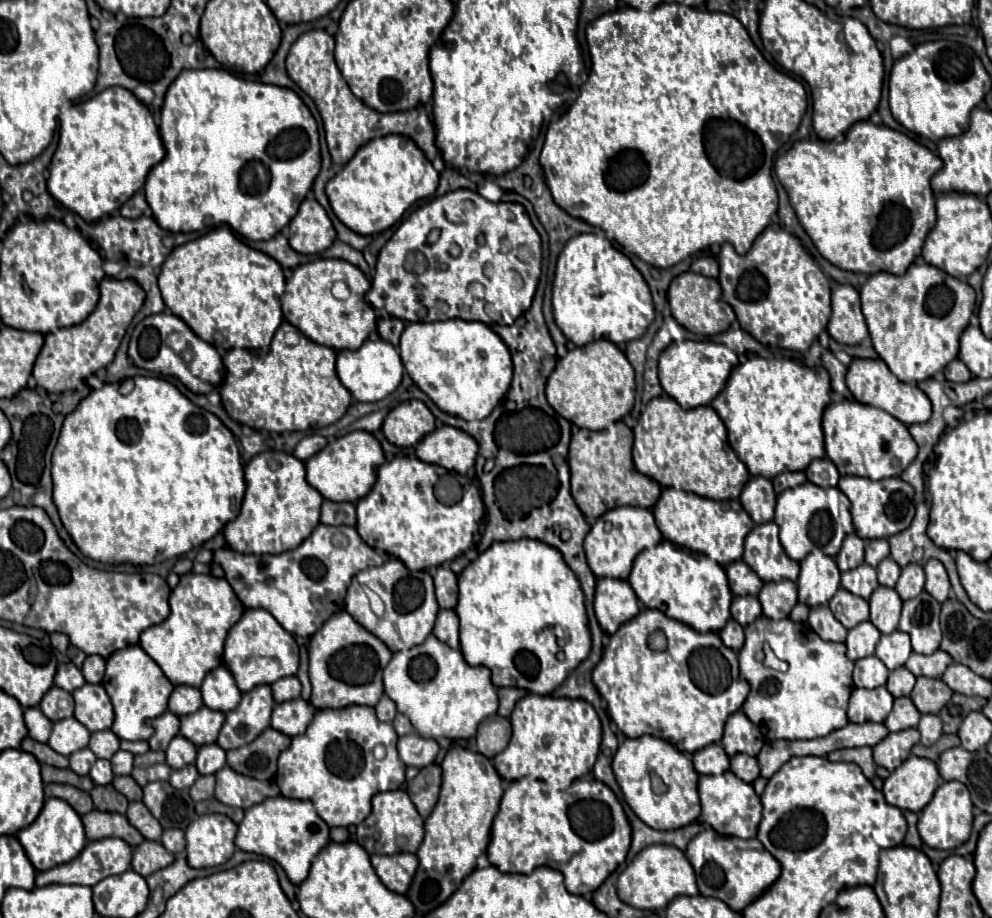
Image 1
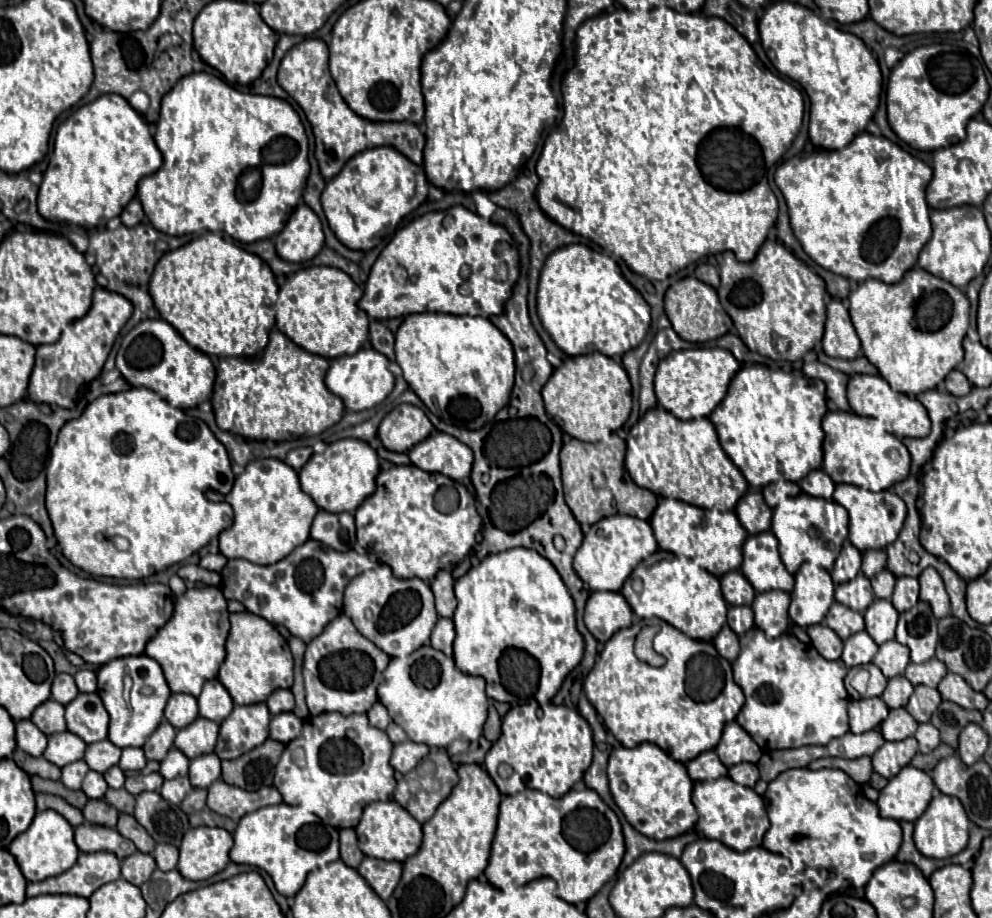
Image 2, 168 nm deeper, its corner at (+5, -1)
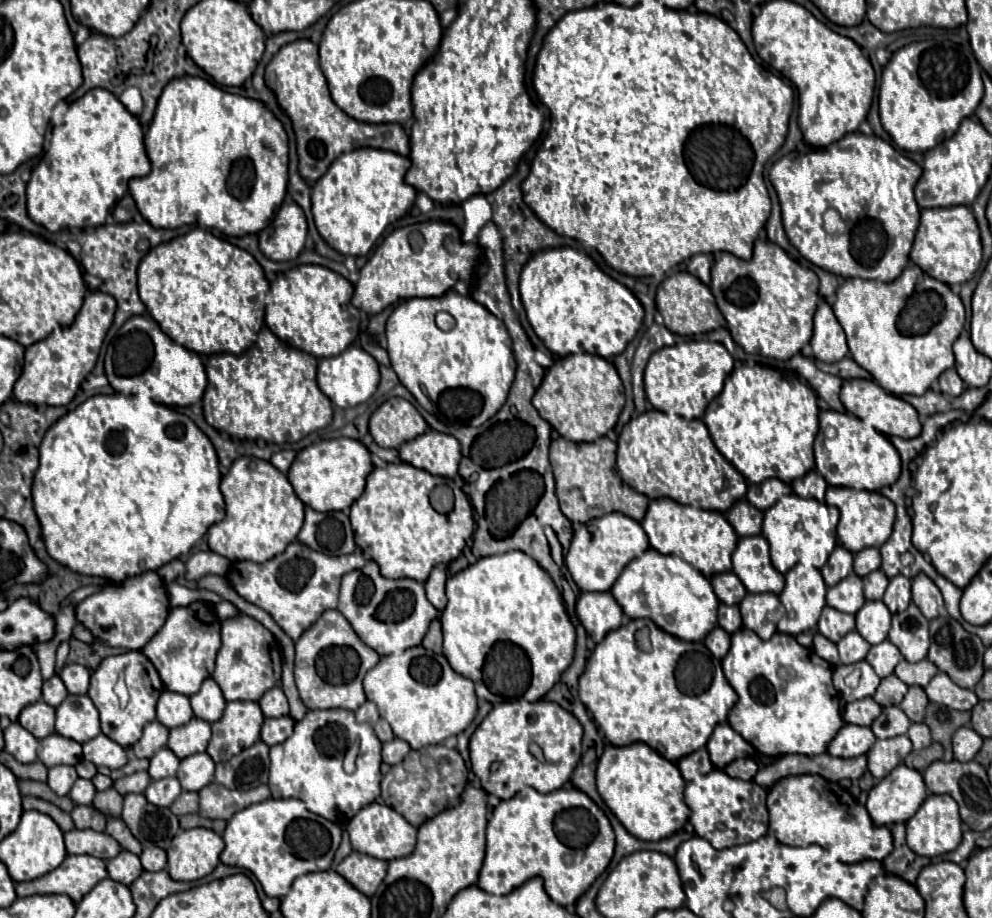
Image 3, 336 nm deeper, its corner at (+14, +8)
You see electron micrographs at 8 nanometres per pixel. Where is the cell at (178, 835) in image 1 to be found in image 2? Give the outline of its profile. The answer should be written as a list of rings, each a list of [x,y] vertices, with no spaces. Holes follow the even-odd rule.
[[[158,844],[156,850],[152,852],[154,860],[156,860],[156,866],[162,870],[162,872],[168,872],[168,870],[174,870],[176,864],[178,864],[178,848],[172,846],[172,844]]]

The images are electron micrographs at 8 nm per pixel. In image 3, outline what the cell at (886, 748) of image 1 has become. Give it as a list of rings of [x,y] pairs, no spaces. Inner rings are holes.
[[[907,735],[877,739],[877,743],[867,751],[871,775],[877,779],[883,779],[885,775],[889,775],[889,771],[893,771],[893,767],[903,763],[909,751],[911,751],[911,741]]]

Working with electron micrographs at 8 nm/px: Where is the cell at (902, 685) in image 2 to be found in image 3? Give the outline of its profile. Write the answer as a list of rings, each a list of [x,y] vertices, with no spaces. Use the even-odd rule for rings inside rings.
[[[889,675],[885,679],[881,679],[873,699],[881,705],[881,707],[887,707],[887,705],[899,705],[901,699],[905,697],[905,691],[907,691],[907,685],[897,677],[897,675]]]

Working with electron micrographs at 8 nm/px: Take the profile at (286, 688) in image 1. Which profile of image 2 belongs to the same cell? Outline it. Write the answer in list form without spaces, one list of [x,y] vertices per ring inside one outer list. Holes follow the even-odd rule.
[[[274,690],[268,696],[266,706],[272,716],[276,716],[278,712],[292,712],[294,710],[294,696],[290,690]]]

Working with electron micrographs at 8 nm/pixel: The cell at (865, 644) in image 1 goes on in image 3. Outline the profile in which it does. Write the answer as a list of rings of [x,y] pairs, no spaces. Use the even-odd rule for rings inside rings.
[[[849,631],[839,643],[837,643],[837,649],[839,649],[839,659],[841,663],[857,663],[861,659],[865,659],[867,651],[869,651],[869,643],[857,633],[857,631]]]

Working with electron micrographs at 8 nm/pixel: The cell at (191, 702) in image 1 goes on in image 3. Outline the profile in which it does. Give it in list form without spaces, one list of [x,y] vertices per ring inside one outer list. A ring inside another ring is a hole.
[[[163,691],[157,703],[157,721],[163,723],[167,729],[185,725],[193,717],[193,709],[189,697],[175,691]]]

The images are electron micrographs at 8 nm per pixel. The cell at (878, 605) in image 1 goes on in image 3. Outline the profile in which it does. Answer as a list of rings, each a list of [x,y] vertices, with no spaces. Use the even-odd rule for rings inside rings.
[[[867,601],[855,615],[857,631],[867,639],[871,645],[881,643],[887,639],[891,627],[891,611],[883,601]]]

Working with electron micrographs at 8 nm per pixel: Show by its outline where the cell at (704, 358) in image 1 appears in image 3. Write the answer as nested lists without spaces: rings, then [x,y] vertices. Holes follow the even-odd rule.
[[[683,341],[673,347],[663,347],[649,357],[645,369],[645,393],[659,411],[675,413],[683,419],[699,419],[709,401],[721,393],[729,371],[733,371],[733,357],[721,343]]]

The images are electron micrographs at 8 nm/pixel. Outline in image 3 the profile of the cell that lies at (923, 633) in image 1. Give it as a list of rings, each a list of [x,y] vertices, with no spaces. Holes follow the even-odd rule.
[[[909,603],[905,611],[893,615],[889,641],[895,643],[901,655],[911,663],[927,657],[929,621],[925,619],[925,615],[919,611],[915,603]]]

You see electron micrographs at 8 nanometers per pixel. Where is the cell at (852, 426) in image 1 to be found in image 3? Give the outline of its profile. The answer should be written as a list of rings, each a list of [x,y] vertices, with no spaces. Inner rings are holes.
[[[829,409],[819,413],[819,433],[815,437],[815,469],[829,485],[879,491],[881,487],[897,481],[901,459],[893,443],[875,427],[863,423],[851,413]]]

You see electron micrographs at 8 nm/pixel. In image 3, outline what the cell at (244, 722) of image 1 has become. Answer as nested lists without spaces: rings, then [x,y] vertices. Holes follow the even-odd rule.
[[[229,701],[223,717],[211,725],[213,735],[207,747],[211,759],[219,763],[251,747],[259,739],[263,719],[263,711],[255,701]]]

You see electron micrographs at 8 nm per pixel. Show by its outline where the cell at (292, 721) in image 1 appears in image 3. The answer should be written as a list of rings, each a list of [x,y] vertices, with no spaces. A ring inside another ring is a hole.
[[[267,717],[261,727],[261,739],[267,745],[277,745],[283,743],[291,733],[293,733],[295,721],[291,717]]]

